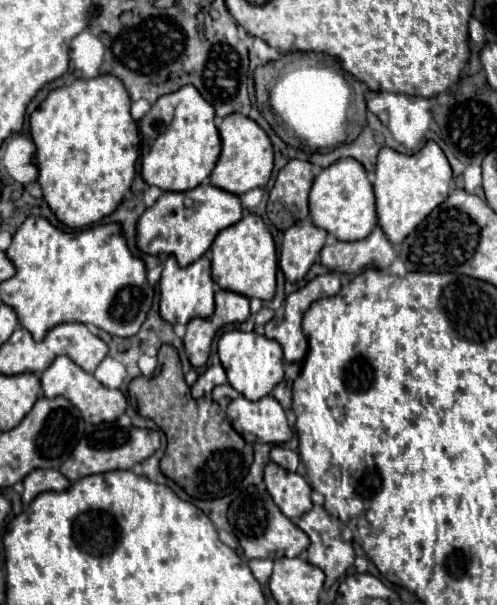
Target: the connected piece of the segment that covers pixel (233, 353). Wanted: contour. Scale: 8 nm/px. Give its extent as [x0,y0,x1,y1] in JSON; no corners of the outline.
[218,331,284,401]

